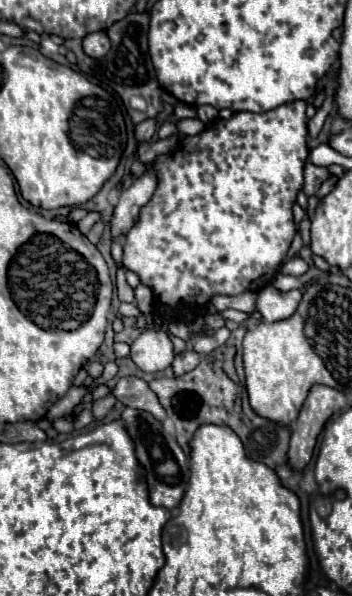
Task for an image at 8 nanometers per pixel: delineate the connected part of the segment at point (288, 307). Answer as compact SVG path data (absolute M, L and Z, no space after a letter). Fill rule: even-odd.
M266 286L256 296L258 296L256 298L256 310L264 316L264 320L276 322L276 320L290 318L296 312L296 306L300 304L302 292L300 290L282 292L274 286Z

